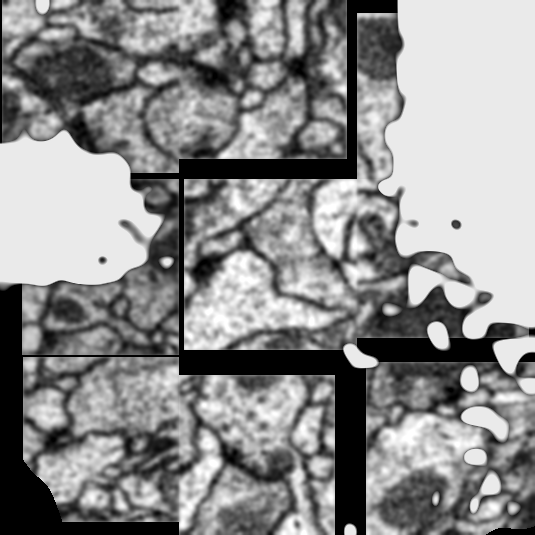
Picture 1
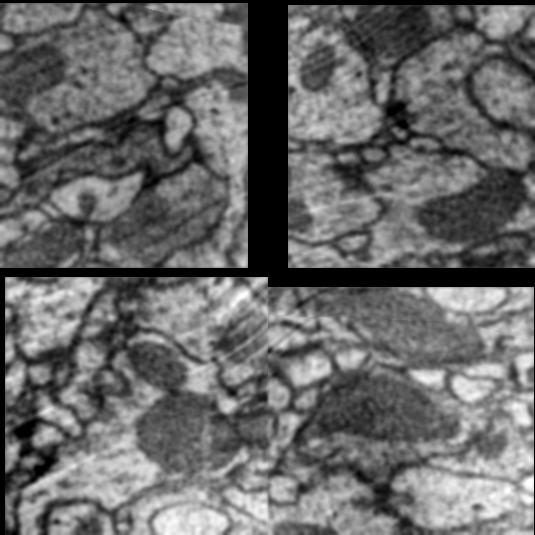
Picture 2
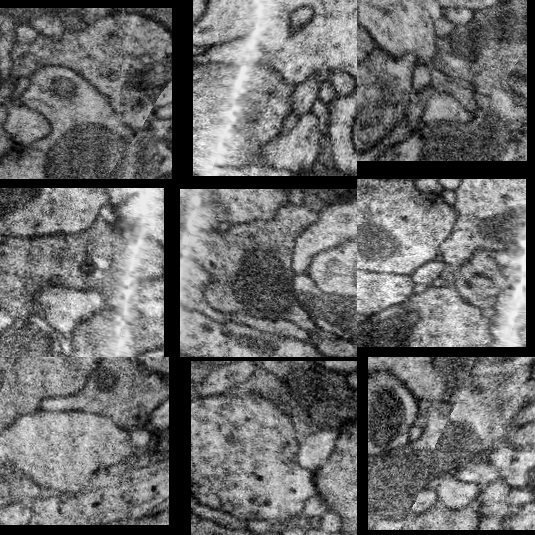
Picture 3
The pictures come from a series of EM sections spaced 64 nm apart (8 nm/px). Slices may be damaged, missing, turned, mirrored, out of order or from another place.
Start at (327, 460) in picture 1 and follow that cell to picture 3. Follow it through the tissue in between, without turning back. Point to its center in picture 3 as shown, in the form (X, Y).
(443, 107)

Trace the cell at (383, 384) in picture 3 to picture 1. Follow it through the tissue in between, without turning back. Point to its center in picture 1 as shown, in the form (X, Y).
(366, 222)

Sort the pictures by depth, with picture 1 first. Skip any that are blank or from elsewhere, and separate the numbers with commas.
1, 2, 3

